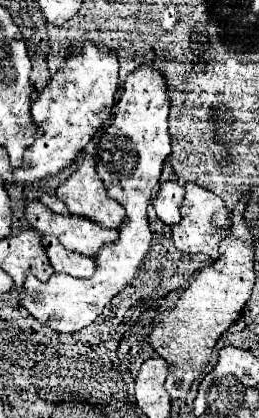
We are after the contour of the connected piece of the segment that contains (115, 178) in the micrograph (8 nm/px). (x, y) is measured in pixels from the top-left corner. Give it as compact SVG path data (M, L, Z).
M143 66L127 76L123 96L115 104L111 124L97 142L97 174L105 184L107 196L125 208L125 218L119 226L119 238L113 244L101 246L95 256L97 270L91 278L73 278L55 272L49 282L27 276L21 292L21 304L43 324L58 332L77 332L101 315L103 308L135 278L141 262L149 254L151 228L147 222L147 206L159 182L162 166L171 152L171 136L167 132L169 98L167 84L159 72Z

